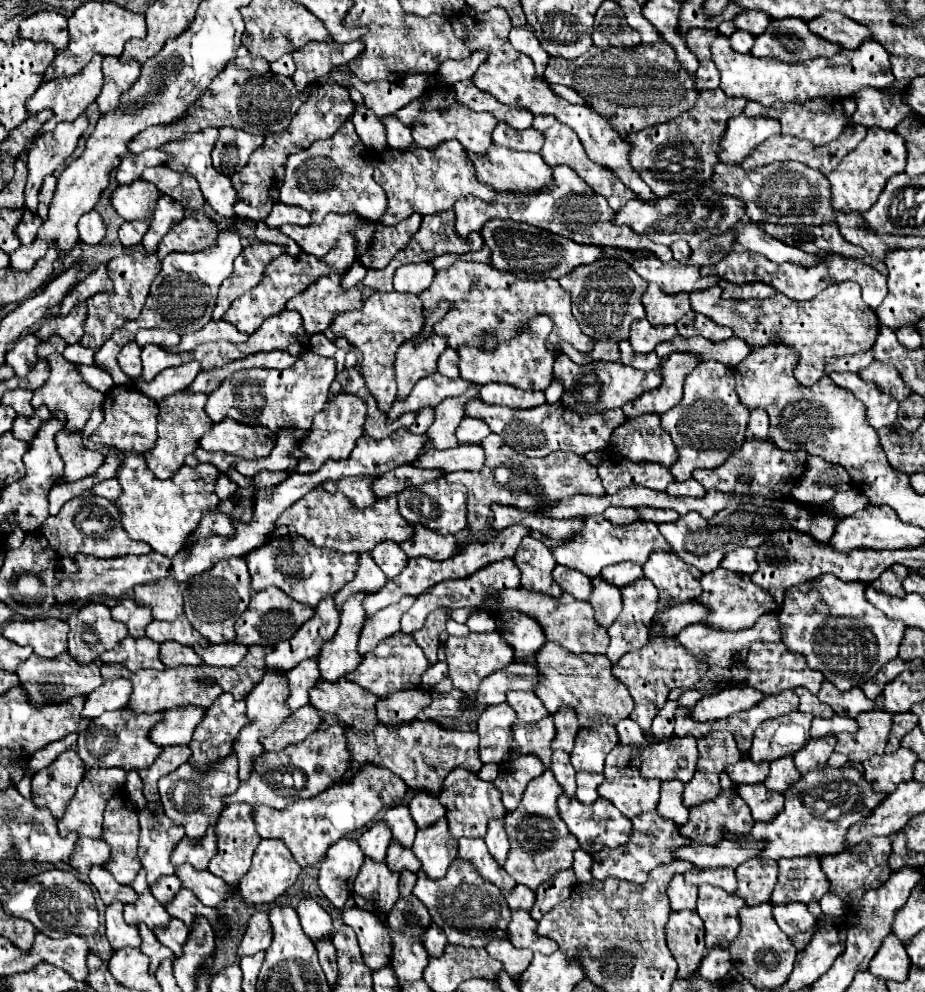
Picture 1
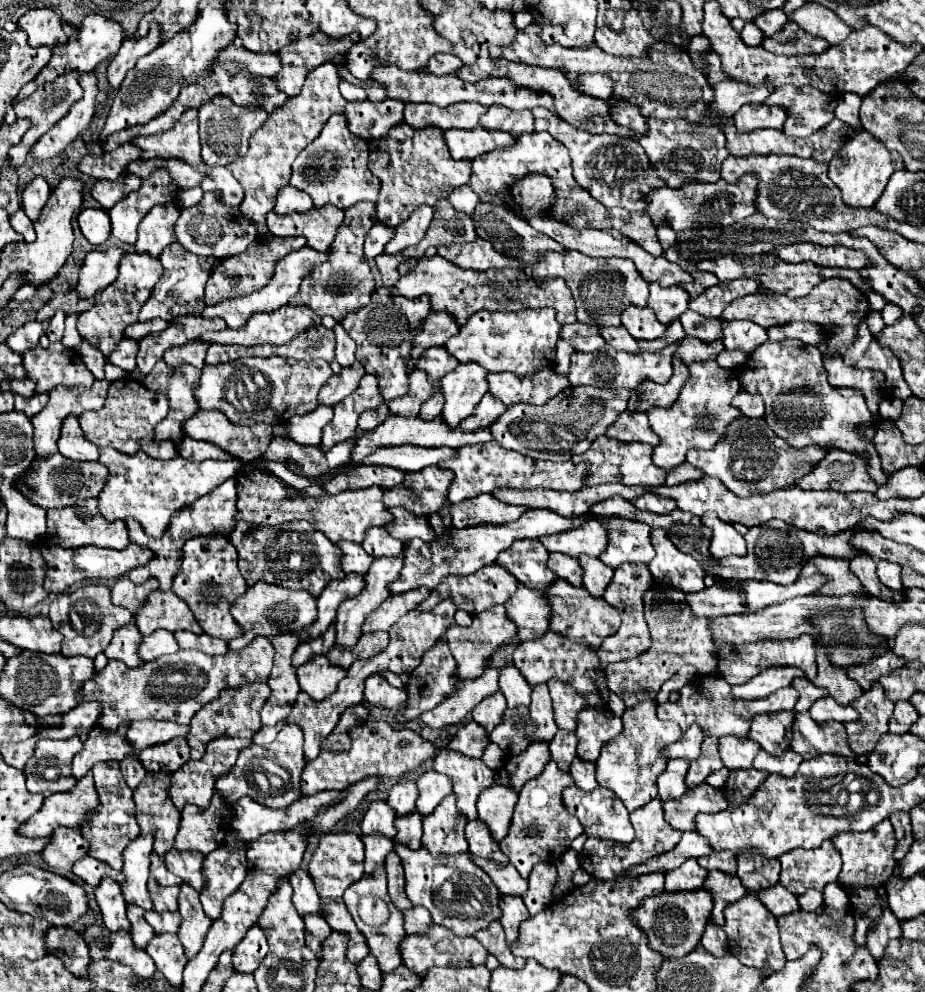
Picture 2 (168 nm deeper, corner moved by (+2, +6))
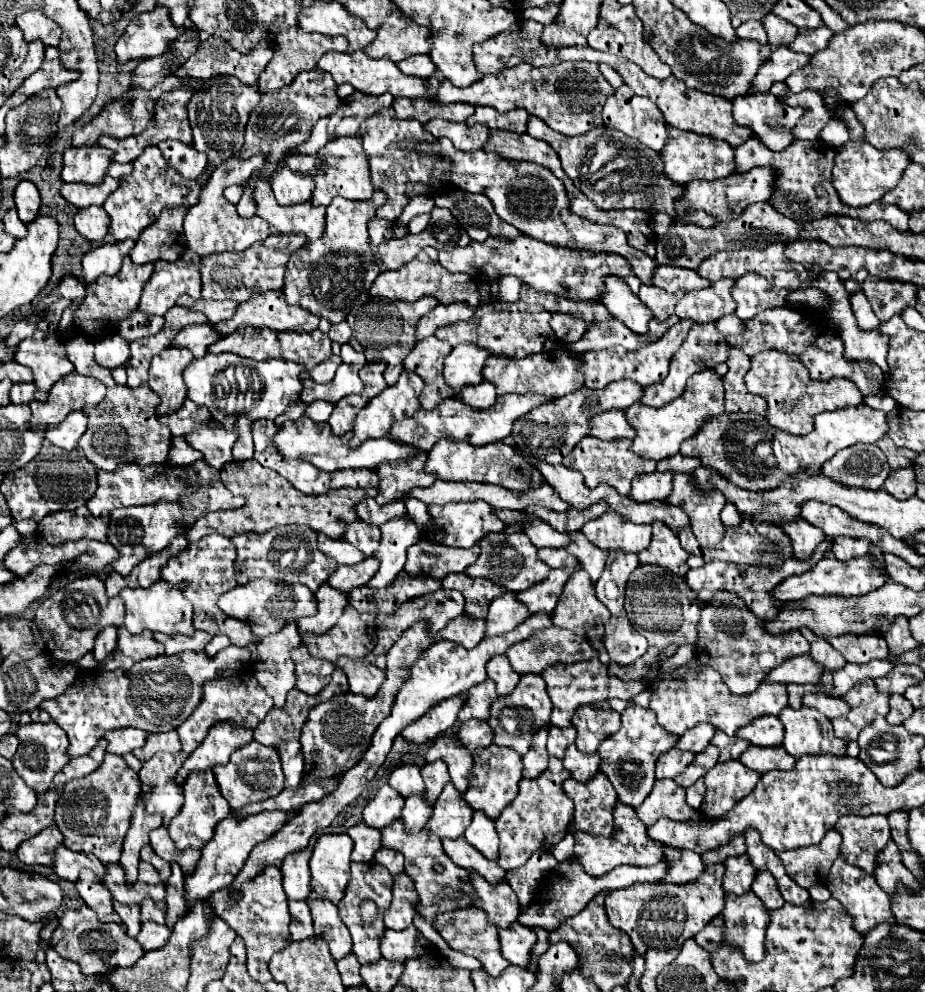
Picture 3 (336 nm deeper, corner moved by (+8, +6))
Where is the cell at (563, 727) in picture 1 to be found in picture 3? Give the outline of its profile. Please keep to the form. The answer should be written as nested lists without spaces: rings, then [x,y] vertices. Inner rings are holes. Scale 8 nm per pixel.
[[[590,658],[584,662],[576,664],[556,664],[544,670],[542,678],[546,680],[548,686],[548,696],[552,700],[552,714],[550,714],[550,724],[552,726],[568,726],[572,720],[572,714],[576,712],[578,706],[598,702],[598,700],[610,700],[610,698],[620,698],[620,700],[630,700],[636,694],[640,694],[646,684],[642,680],[632,680],[632,682],[622,682],[614,674],[608,672],[608,666],[604,666],[598,658]]]

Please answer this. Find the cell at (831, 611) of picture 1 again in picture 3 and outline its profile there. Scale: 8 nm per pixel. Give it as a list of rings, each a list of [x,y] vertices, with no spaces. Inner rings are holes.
[[[802,518],[784,522],[780,524],[780,528],[792,540],[792,550],[798,558],[808,558],[808,554],[812,554],[812,550],[816,548],[816,542],[822,542],[826,538],[820,528],[804,522]]]

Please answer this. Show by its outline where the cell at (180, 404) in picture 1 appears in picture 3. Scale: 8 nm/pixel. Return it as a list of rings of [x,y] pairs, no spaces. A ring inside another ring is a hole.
[[[170,346],[162,354],[152,360],[148,386],[160,396],[162,404],[158,406],[158,414],[174,412],[186,400],[186,386],[182,380],[182,370],[192,362],[192,352],[188,348]]]

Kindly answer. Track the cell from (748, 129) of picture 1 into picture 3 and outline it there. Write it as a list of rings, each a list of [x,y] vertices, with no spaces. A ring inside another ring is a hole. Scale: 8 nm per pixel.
[[[756,92],[756,94],[748,94],[748,96],[738,96],[738,98],[732,100],[732,104],[734,104],[734,118],[736,118],[736,122],[738,122],[740,126],[750,128],[750,130],[758,136],[758,140],[760,140],[764,146],[768,146],[770,150],[774,150],[774,152],[784,150],[784,148],[794,140],[792,130],[794,130],[794,126],[798,124],[798,120],[800,120],[802,114],[804,114],[804,108],[786,106],[784,102],[780,102],[780,100],[778,100],[774,94],[770,94],[770,92],[766,92],[766,94]]]

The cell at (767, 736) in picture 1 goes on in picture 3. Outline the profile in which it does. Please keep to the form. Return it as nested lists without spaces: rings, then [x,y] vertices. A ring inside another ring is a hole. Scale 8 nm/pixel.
[[[776,716],[756,718],[754,722],[736,732],[736,736],[748,740],[754,746],[778,746],[782,742],[782,734],[784,726]]]

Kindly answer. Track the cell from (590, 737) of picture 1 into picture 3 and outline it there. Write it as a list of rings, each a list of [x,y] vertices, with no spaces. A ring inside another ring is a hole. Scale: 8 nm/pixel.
[[[594,702],[584,704],[576,710],[572,724],[578,730],[576,746],[584,754],[592,754],[598,750],[598,744],[618,732],[620,728],[620,714],[610,708],[608,702]]]

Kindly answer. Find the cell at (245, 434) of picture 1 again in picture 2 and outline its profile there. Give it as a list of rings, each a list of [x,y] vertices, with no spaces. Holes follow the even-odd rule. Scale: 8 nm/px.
[[[200,410],[184,424],[184,432],[194,440],[210,442],[238,456],[242,462],[260,458],[274,436],[272,426],[234,426],[224,414],[218,414],[218,410]]]

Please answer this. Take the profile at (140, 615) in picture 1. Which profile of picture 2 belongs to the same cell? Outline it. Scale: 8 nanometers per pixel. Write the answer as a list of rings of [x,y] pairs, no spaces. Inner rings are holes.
[[[120,578],[112,586],[112,602],[116,606],[124,606],[132,614],[136,614],[146,604],[148,594],[154,592],[156,588],[158,588],[158,582],[144,582],[142,586],[134,586],[128,578]]]

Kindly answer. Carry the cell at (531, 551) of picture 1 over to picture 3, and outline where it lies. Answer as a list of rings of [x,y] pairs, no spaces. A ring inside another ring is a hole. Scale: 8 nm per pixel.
[[[506,534],[502,544],[506,544],[506,546],[482,548],[476,562],[472,562],[472,566],[468,566],[468,570],[464,570],[464,574],[468,574],[470,578],[488,578],[512,592],[522,592],[528,586],[534,586],[536,582],[542,582],[548,576],[548,570],[550,570],[548,564],[544,564],[538,558],[538,554],[536,554],[538,550],[532,546],[532,542],[528,542],[526,534]]]

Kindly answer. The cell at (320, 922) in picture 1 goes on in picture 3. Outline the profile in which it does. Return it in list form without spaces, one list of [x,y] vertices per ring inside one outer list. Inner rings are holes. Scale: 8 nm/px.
[[[300,850],[294,854],[288,854],[282,862],[282,876],[284,876],[284,890],[290,900],[306,900],[308,898],[308,860],[312,856],[312,850]]]

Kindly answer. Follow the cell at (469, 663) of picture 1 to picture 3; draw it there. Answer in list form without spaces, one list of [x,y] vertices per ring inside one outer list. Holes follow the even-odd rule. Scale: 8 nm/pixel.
[[[506,592],[490,604],[490,612],[486,616],[486,636],[510,632],[528,616],[530,610],[516,598],[516,594]]]

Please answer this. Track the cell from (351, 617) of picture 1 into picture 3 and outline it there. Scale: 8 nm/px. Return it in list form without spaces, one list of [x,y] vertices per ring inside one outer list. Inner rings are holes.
[[[410,516],[392,518],[384,526],[380,526],[380,530],[382,530],[380,548],[374,554],[374,558],[380,560],[380,568],[376,576],[368,582],[368,586],[374,588],[384,588],[396,580],[400,570],[404,568],[406,550],[420,540],[420,530]]]

